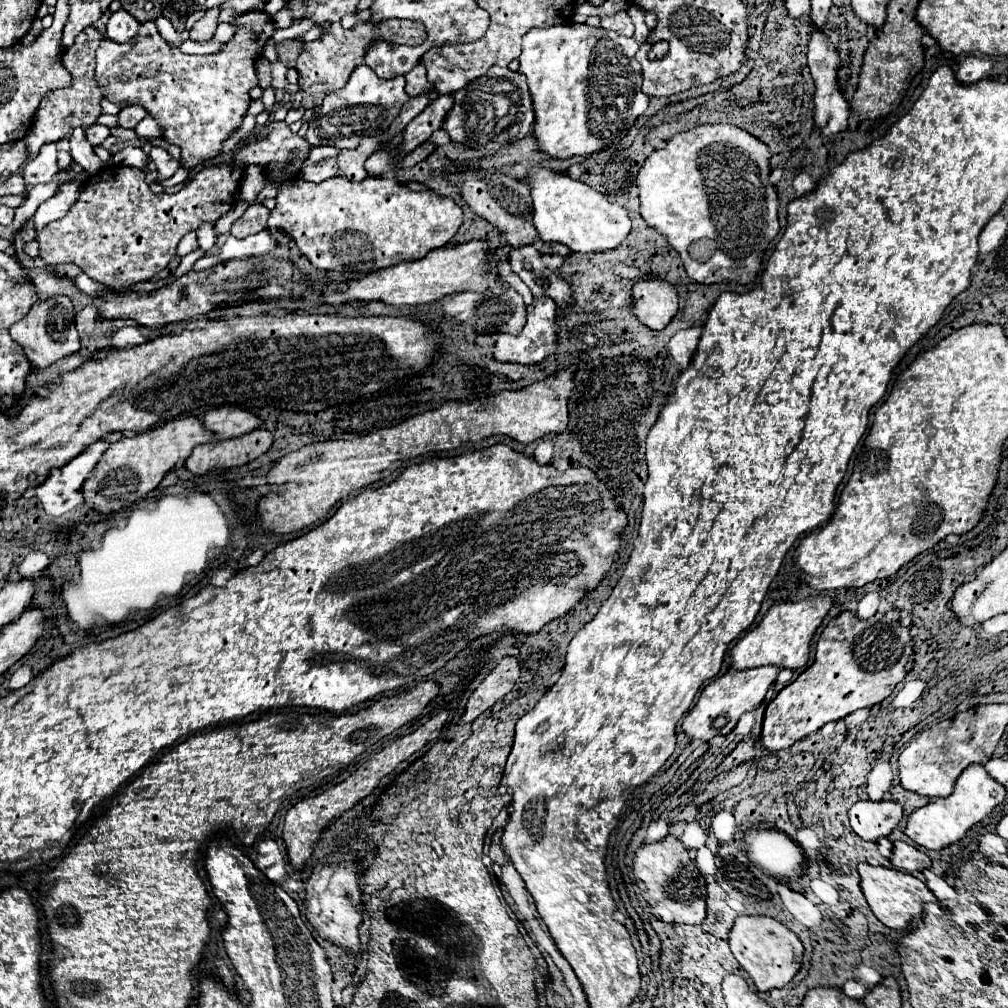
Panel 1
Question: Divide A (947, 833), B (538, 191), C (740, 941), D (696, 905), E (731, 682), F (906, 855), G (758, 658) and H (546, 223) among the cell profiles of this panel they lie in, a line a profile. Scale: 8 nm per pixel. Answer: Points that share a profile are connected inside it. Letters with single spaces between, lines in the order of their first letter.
A
B H
C
D
E
F
G

